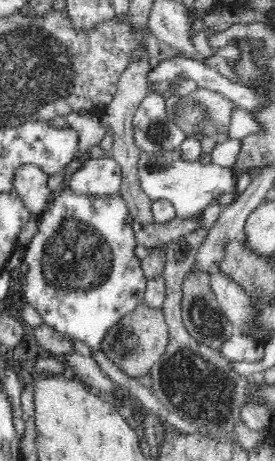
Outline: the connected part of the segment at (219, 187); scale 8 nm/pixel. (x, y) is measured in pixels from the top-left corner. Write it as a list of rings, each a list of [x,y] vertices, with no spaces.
[[[177,146],[172,151],[156,154],[141,152],[137,168],[142,191],[151,201],[168,200],[176,210],[177,217],[182,219],[194,217],[194,214],[198,214],[198,212],[202,213],[210,202],[216,200],[216,196],[218,196],[220,204],[230,204],[234,198],[234,192],[236,192],[235,174],[232,169],[214,166],[214,164],[204,166],[200,162],[188,163],[182,158],[181,146]]]

